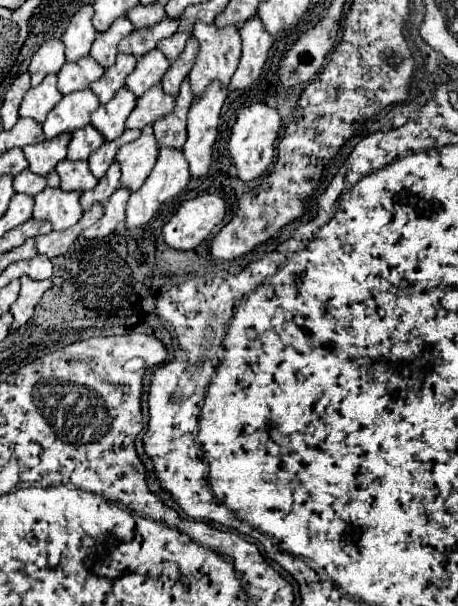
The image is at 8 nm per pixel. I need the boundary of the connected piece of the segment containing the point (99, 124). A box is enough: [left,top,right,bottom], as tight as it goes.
[92,87,136,141]

